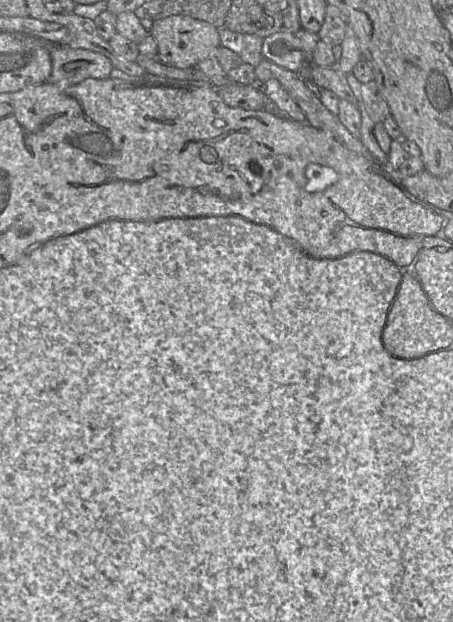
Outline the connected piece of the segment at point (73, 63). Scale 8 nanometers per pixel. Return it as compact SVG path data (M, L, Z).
M48 44L48 48L52 73L46 82L74 85L88 78L110 77L112 62L99 52L60 44Z

